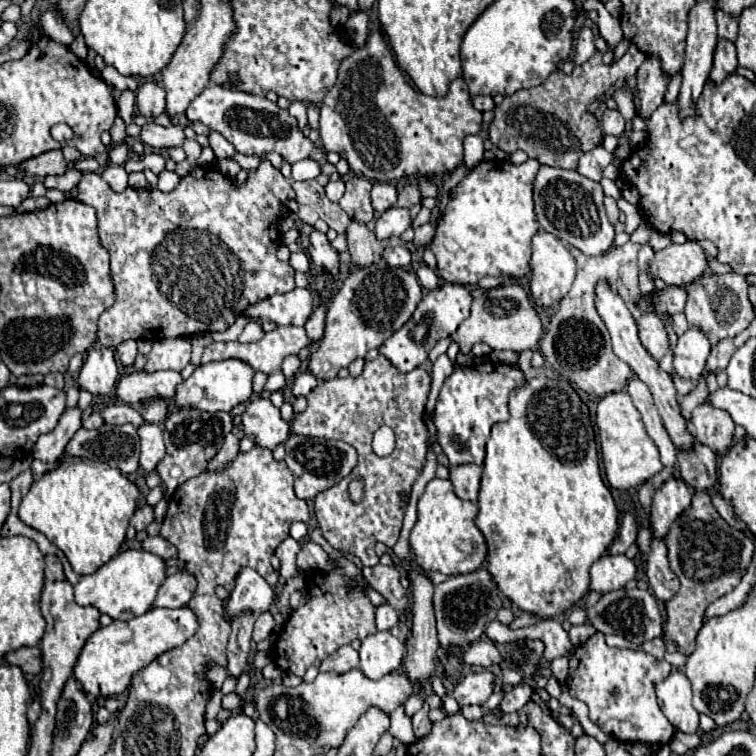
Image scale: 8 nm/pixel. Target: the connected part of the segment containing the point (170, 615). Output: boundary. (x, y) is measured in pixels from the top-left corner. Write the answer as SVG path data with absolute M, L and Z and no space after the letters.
M186 606L176 610L170 608L148 610L146 614L132 618L128 622L114 620L110 626L96 630L88 638L78 656L72 676L76 678L76 682L80 682L80 686L84 686L84 694L88 694L88 698L92 700L106 700L118 696L126 692L132 674L148 666L162 652L184 644L196 632L196 628L198 628L196 616Z

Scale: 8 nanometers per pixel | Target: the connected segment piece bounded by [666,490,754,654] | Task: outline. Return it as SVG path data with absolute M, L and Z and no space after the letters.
M698 490L692 496L692 504L666 534L668 558L672 572L680 578L680 592L668 602L666 608L666 630L668 636L678 644L682 654L694 650L694 638L702 626L702 612L716 598L732 592L754 556L754 540L744 532L728 526L716 512L712 498L706 490Z

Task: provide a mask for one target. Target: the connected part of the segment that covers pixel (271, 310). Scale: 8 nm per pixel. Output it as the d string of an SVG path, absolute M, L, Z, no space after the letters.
M294 288L288 294L276 294L246 310L248 316L262 316L280 326L304 326L312 312L312 294L308 288Z

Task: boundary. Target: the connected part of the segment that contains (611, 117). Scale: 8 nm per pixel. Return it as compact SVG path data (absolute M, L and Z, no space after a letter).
M604 110L604 116L602 116L602 132L604 134L612 134L616 138L622 136L624 132L624 118L618 110Z

